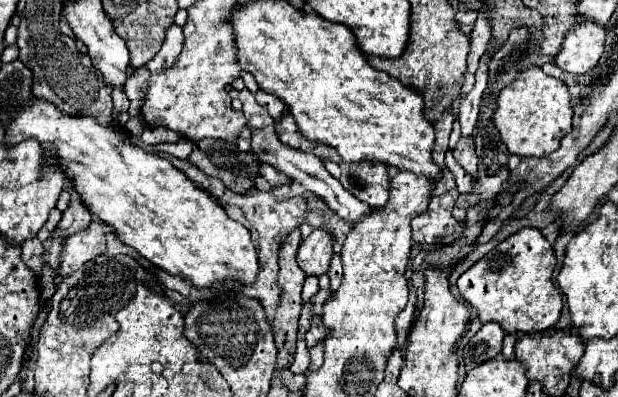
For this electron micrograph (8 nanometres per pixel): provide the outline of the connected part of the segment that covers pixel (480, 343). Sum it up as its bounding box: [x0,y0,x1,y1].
[464,322,504,368]

